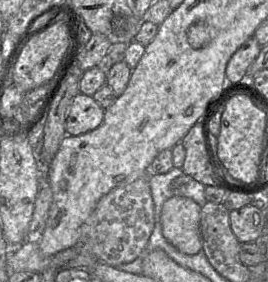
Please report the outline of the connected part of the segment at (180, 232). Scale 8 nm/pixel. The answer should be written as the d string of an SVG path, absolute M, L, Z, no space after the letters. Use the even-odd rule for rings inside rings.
M175 194L162 206L162 234L179 252L195 255L202 251L201 206L193 199Z

